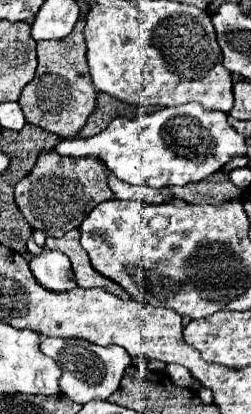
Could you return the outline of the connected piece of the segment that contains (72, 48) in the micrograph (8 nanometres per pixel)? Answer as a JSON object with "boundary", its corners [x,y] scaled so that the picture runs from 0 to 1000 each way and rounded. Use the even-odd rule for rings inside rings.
{"boundary":[[[323,46],[299,56],[299,70],[283,75],[275,89],[235,99],[147,99],[155,157],[131,196],[100,205],[76,234],[76,254],[92,263],[108,297],[147,302],[259,336],[299,331],[378,263],[386,220],[363,200],[355,162],[339,147],[331,65],[339,65],[339,51]]]}

